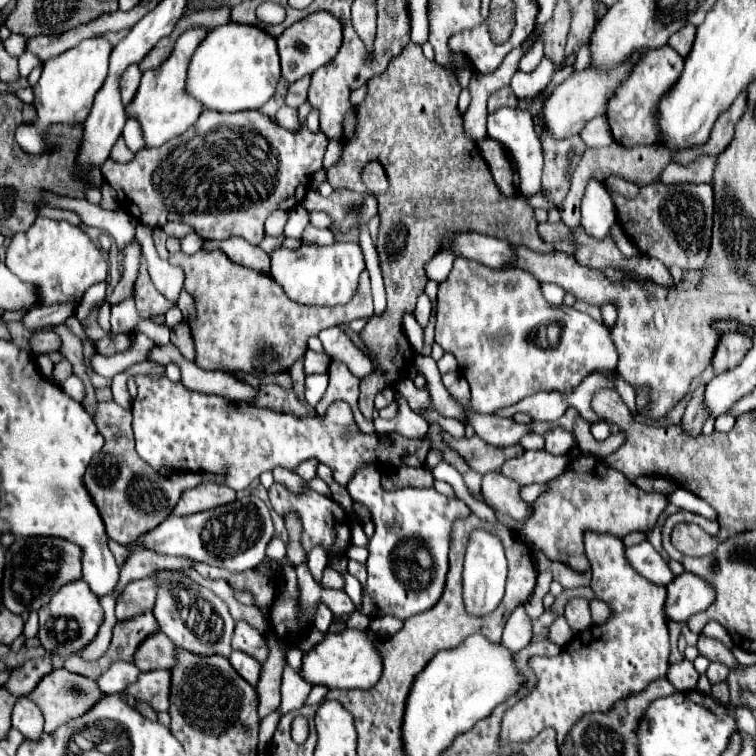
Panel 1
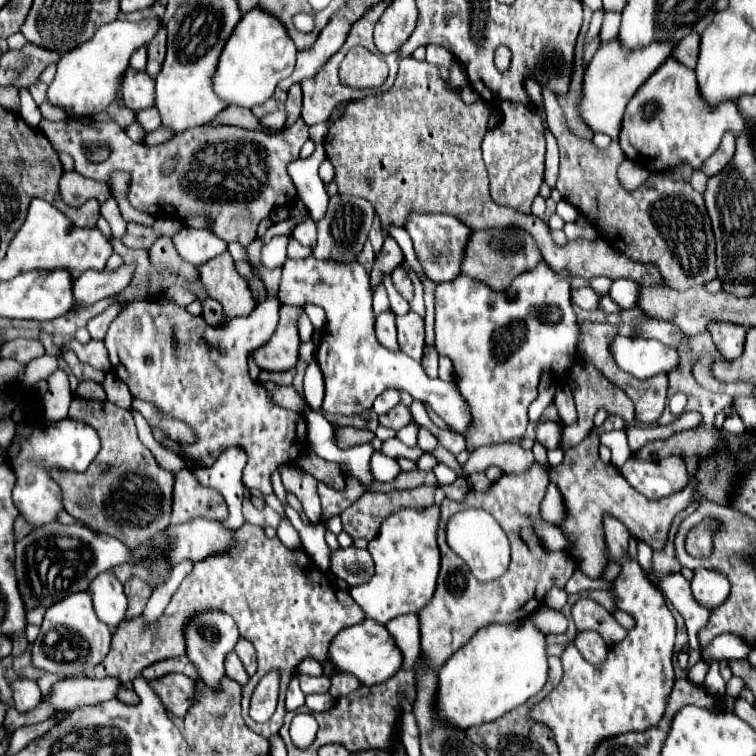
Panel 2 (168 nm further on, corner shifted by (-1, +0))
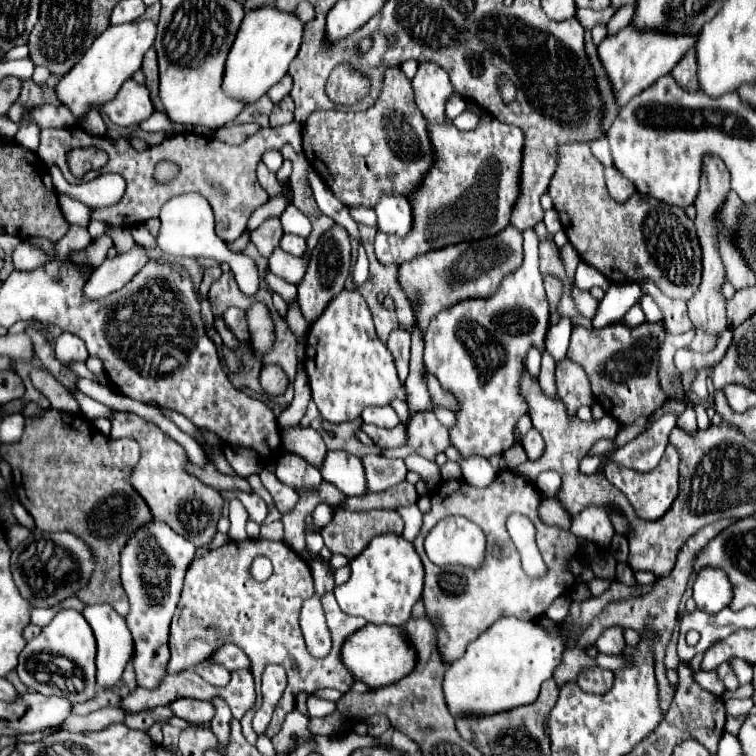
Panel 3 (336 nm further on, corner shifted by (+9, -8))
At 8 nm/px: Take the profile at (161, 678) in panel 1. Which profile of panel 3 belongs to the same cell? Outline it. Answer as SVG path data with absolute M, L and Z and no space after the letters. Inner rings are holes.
M181 698L175 700L171 704L173 712L191 722L191 724L203 724L203 722L211 722L211 718L215 716L215 708L211 702L203 702L203 700L189 700L189 698Z

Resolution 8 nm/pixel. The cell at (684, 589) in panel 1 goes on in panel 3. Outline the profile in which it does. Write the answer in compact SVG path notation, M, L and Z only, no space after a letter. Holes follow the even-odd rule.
M701 568L693 584L693 600L703 612L719 612L729 606L733 598L731 582L721 568Z

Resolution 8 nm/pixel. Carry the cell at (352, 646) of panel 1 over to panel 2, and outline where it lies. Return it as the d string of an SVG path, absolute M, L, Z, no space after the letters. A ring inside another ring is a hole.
M363 620L361 624L341 630L335 636L335 640L331 642L327 656L337 672L353 674L363 686L375 686L375 684L385 682L403 664L403 656L401 656L399 648L395 646L391 634L387 632L385 626L381 626L375 620Z

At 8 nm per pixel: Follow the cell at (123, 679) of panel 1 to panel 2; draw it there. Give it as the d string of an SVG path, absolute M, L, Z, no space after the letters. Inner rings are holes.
M75 678L59 680L51 688L51 702L59 708L75 708L81 704L101 704L117 696L119 680L99 680L99 678Z

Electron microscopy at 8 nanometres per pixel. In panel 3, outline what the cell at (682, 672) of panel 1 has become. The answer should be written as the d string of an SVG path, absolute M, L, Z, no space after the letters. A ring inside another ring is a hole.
M699 670L697 674L695 674L695 680L705 688L705 690L715 690L713 694L715 696L721 696L721 694L725 694L725 686L723 686L723 682L719 680L719 676L717 676L717 672L703 672L703 670Z

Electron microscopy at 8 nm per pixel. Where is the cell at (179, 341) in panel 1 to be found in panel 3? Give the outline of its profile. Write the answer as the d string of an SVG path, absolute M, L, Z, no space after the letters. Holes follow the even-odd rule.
M63 332L57 338L55 354L57 354L59 362L65 364L65 366L69 366L71 362L77 362L77 360L87 360L87 356L89 356L85 344L77 336L73 336L69 332Z

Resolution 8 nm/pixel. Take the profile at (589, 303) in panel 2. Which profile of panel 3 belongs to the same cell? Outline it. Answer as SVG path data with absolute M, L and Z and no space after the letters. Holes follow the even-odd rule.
M617 284L617 286L609 286L605 298L599 302L597 316L593 318L595 328L603 328L607 324L613 324L621 316L625 316L625 312L633 304L637 304L643 296L645 296L645 292L641 290L639 284Z

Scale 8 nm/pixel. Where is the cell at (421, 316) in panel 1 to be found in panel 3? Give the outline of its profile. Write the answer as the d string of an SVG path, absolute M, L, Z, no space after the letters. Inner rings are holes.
M397 328L389 340L387 340L387 348L391 350L393 354L393 360L395 360L395 366L397 366L397 376L401 382L407 380L407 374L409 374L409 348L411 348L411 336Z

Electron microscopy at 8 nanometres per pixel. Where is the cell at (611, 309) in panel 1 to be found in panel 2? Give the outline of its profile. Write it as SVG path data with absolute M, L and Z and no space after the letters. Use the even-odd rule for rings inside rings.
M615 280L611 286L611 300L621 306L623 310L635 308L637 306L637 294L639 294L639 284L631 282L631 280Z

